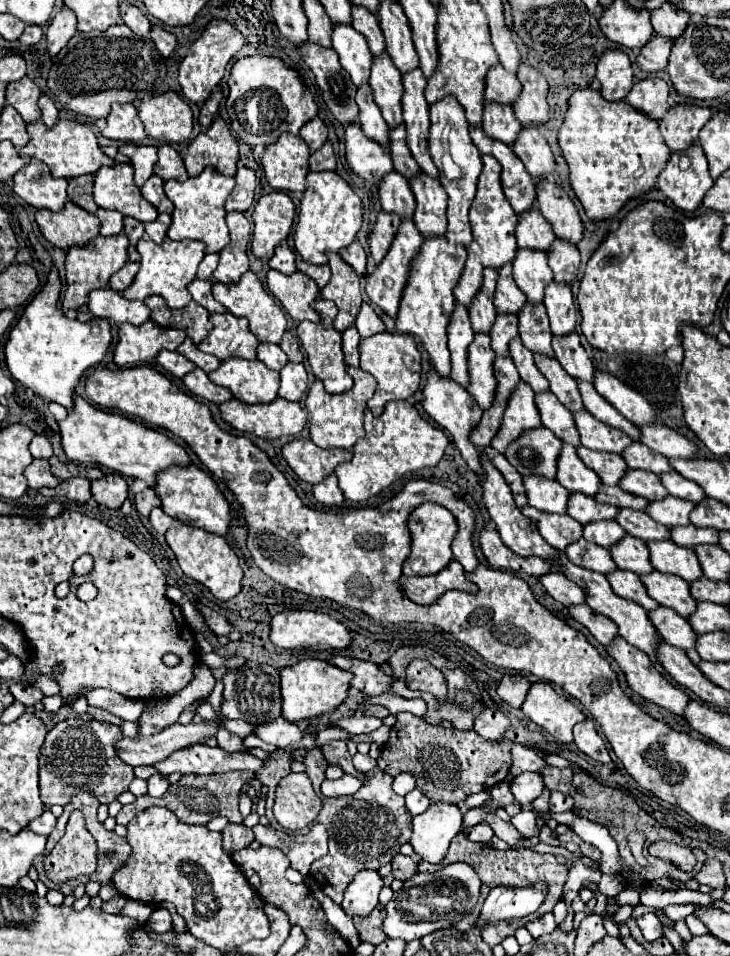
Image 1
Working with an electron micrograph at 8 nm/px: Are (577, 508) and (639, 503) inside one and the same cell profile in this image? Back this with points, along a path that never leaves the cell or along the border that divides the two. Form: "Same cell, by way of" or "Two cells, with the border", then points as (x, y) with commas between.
Two cells, with the border (594, 497), (594, 499), (597, 502), (612, 504), (613, 506), (617, 506), (617, 508), (619, 509)

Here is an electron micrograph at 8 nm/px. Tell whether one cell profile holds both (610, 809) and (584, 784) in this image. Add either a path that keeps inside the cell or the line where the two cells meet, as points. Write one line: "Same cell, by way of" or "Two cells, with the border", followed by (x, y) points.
Same cell, by way of (596, 799)

